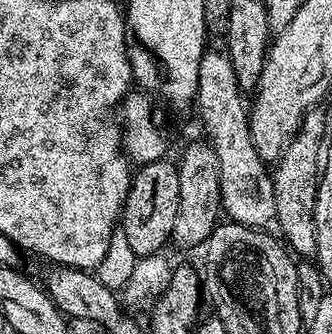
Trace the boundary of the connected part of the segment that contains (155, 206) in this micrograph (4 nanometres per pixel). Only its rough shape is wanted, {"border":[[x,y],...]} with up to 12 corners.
{"border":[[169,160],[132,175],[119,228],[138,259],[164,251],[179,209]]}

